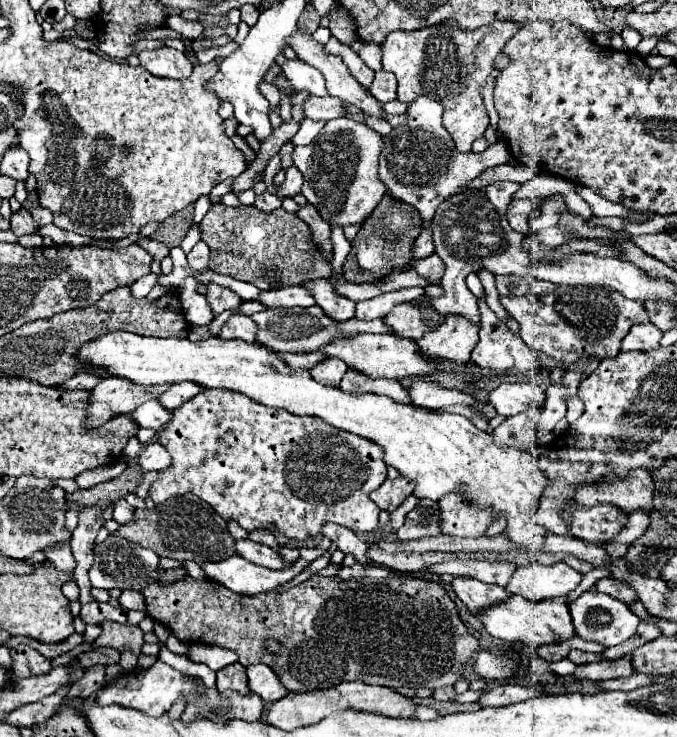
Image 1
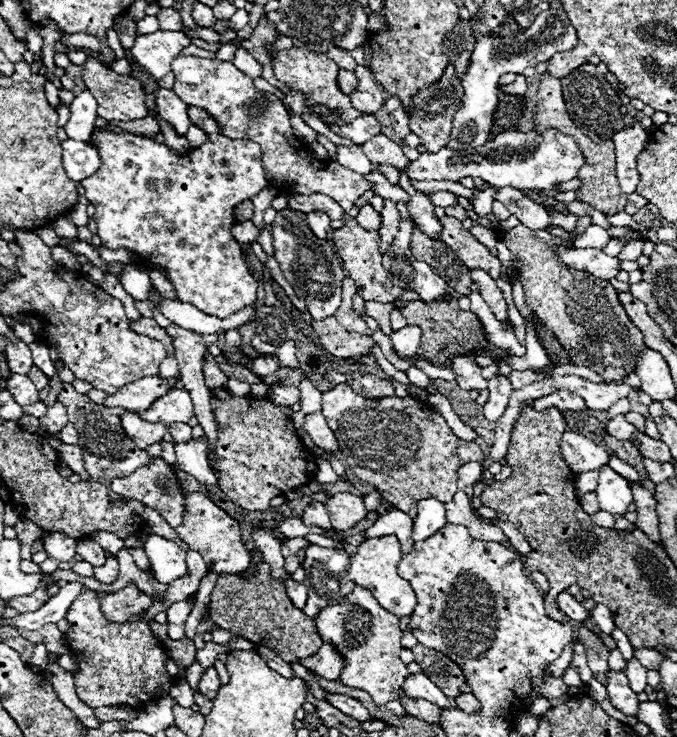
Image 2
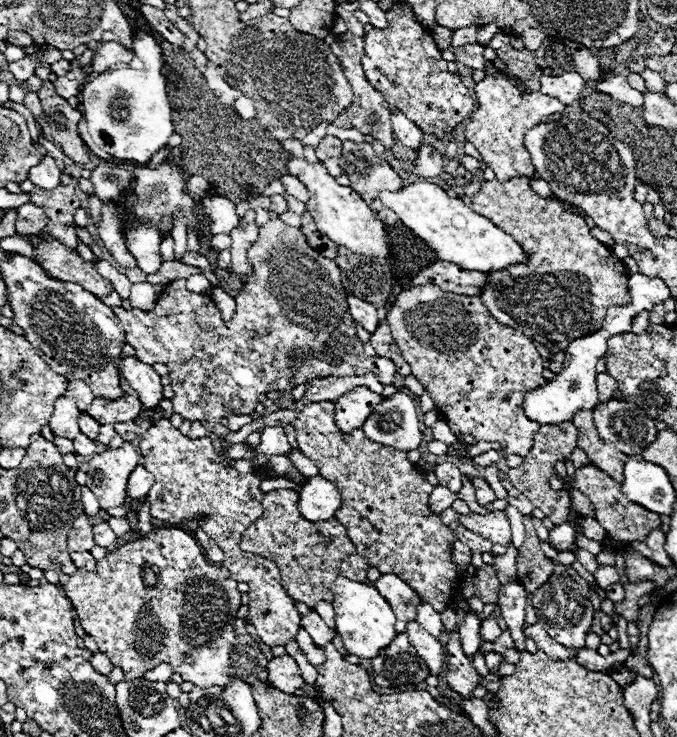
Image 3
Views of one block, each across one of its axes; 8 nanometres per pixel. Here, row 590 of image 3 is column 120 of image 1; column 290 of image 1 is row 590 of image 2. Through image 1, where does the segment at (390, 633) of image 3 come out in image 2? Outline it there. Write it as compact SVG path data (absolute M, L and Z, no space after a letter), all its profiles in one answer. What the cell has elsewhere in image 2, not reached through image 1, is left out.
M390 534L390 536L364 540L358 546L358 552L350 558L350 568L348 568L350 580L354 580L358 586L364 586L366 590L370 590L372 596L378 600L378 604L382 608L386 608L386 612L390 612L398 618L410 616L414 612L414 606L416 606L416 594L414 594L410 582L398 574L400 560L402 560L400 542L394 534Z

